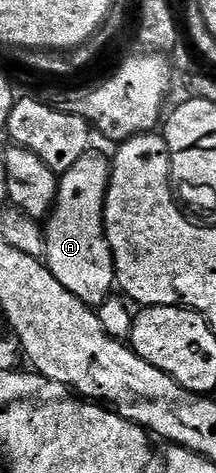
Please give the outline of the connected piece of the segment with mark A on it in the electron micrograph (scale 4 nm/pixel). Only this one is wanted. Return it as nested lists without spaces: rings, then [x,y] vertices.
[[[90,151],[67,172],[60,174],[57,201],[43,225],[46,267],[84,305],[96,307],[114,292],[113,252],[105,238],[105,200],[109,190],[110,158]]]

